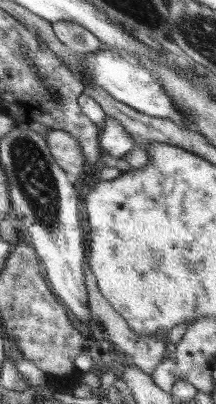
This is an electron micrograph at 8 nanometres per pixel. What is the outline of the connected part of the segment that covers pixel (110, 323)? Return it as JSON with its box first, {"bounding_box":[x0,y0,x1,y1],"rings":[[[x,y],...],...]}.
{"bounding_box":[83,268,169,374],"rings":[[[89,268],[83,270],[83,276],[85,276],[85,286],[88,294],[88,305],[93,316],[97,317],[103,326],[107,329],[110,342],[114,342],[123,352],[125,352],[128,362],[133,364],[139,370],[145,371],[147,374],[153,374],[155,367],[164,359],[166,350],[166,344],[169,343],[169,339],[158,339],[157,336],[147,336],[139,334],[134,331],[127,321],[109,304],[109,301],[100,293],[98,286],[95,282],[95,276]]]}

